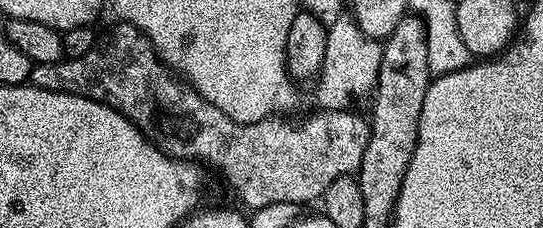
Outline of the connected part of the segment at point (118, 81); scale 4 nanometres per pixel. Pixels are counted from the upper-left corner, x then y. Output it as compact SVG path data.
M117 23L106 34L95 40L92 51L80 55L80 59L63 59L56 63L40 63L30 71L29 84L56 91L80 95L84 99L98 101L101 105L120 111L141 133L153 141L154 146L163 149L169 157L177 157L183 161L201 163L215 169L226 180L226 185L253 211L272 203L292 203L299 207L305 201L325 198L328 187L336 179L357 174L364 147L368 147L370 123L358 111L350 109L324 109L314 111L307 121L298 121L293 125L286 121L285 116L265 117L256 123L236 123L220 111L208 99L204 99L187 85L185 80L172 75L170 66L158 58L158 51L151 43L149 36L139 33L137 27L125 23Z

